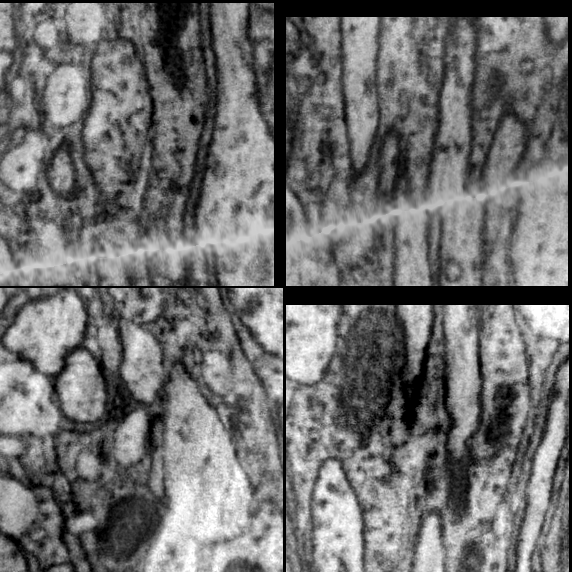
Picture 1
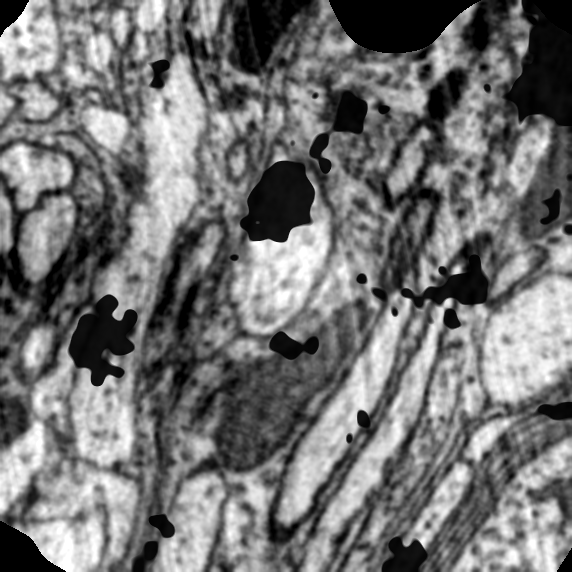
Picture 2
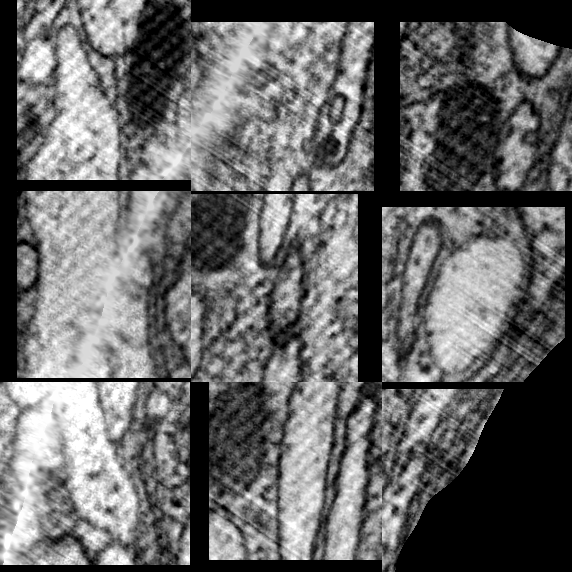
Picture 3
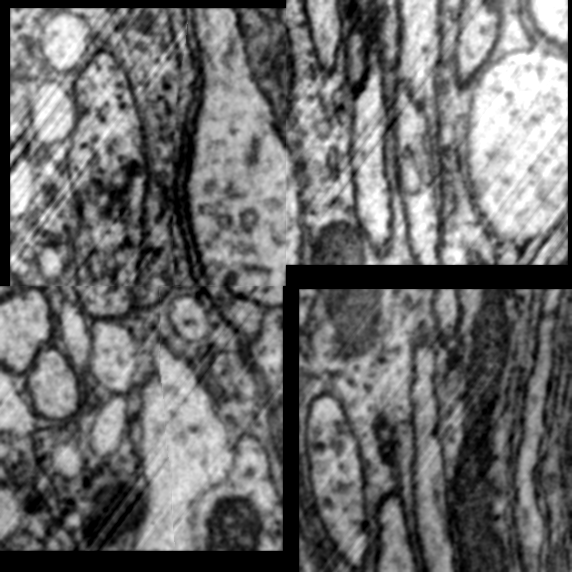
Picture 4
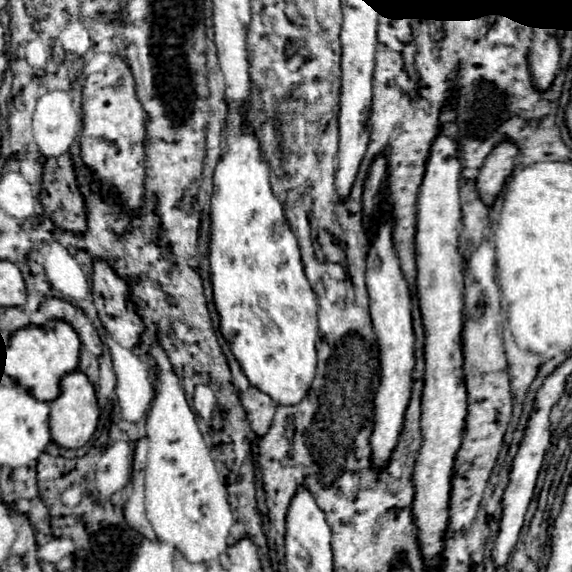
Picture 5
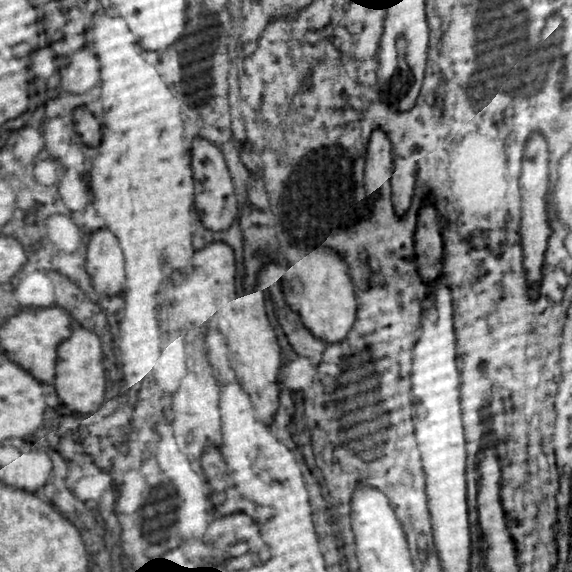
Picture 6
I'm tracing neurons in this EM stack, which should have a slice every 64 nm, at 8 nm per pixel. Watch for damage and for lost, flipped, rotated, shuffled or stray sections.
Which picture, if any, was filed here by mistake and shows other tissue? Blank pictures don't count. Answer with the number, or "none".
none

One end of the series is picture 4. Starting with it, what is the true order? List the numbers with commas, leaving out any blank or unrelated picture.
4, 1, 5, 2, 3, 6

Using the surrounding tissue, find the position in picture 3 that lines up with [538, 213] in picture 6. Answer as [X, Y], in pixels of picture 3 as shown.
[415, 314]

